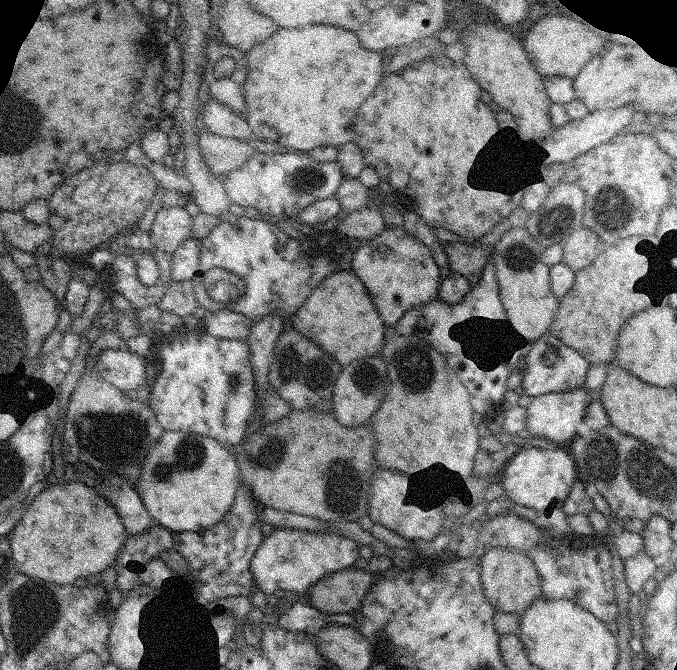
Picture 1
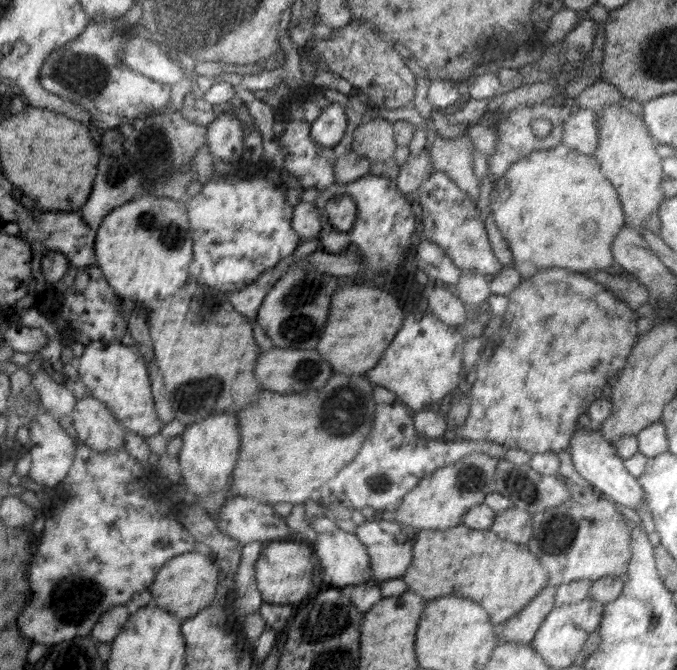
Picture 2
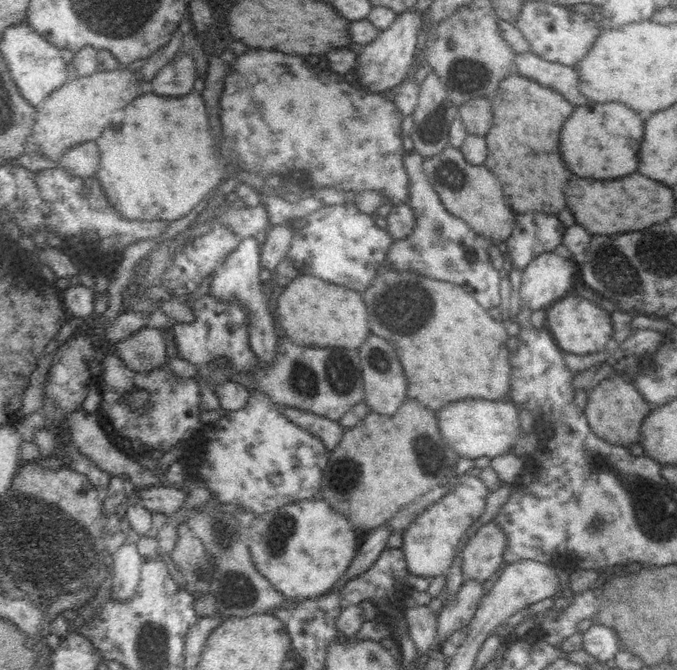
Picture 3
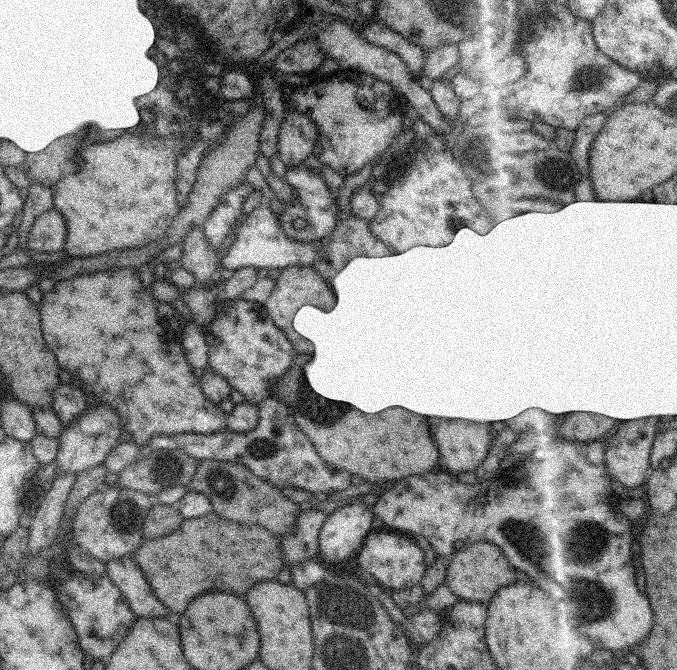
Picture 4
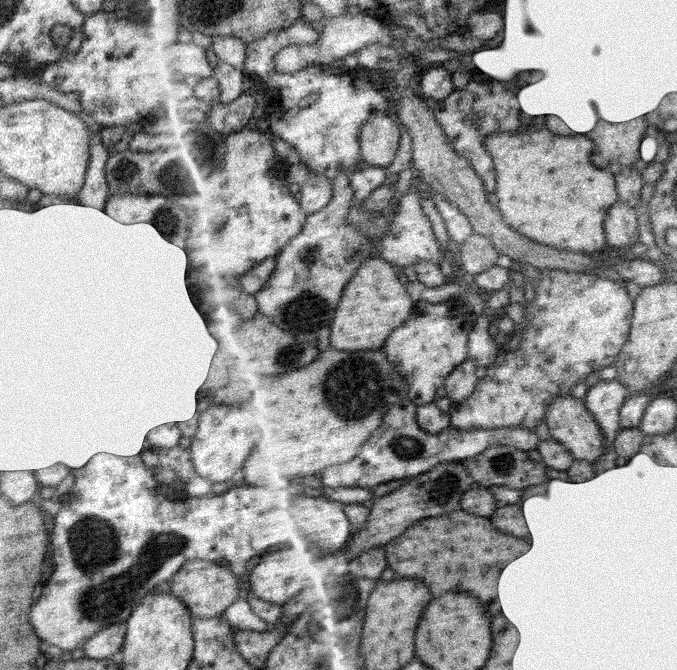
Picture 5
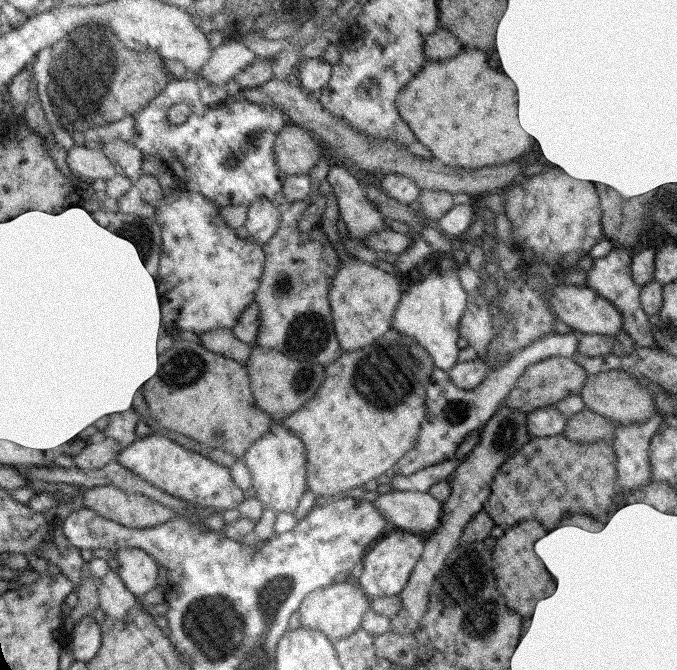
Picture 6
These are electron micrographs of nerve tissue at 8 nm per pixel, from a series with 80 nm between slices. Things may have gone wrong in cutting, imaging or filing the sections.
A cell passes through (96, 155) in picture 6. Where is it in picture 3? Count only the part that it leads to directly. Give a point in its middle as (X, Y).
(127, 561)

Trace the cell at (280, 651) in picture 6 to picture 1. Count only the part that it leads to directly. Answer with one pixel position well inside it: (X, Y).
(567, 641)

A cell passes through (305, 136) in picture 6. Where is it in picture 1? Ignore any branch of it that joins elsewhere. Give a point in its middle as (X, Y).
(171, 227)

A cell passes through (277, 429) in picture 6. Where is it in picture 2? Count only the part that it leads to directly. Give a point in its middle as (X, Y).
(211, 447)

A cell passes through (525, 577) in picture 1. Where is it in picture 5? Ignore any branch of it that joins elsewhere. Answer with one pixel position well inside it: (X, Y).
(208, 589)

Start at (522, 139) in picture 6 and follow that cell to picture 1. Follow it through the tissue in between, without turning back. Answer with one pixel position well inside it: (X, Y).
(304, 87)

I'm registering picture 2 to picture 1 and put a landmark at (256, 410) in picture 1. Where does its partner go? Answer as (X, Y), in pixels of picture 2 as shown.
(238, 288)

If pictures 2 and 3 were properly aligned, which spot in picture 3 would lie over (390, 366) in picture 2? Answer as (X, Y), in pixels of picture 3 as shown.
(355, 277)

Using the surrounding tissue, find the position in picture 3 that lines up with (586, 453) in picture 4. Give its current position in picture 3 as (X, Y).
(511, 544)

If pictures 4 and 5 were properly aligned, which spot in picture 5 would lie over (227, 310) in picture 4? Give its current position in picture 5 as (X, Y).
(446, 309)

